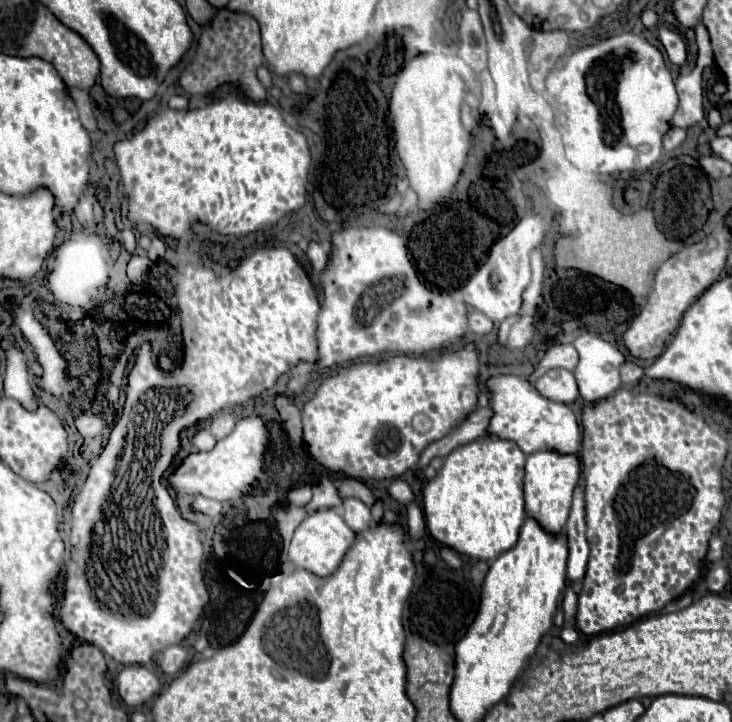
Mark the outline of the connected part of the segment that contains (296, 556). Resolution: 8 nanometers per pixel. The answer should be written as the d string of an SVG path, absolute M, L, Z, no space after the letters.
M317 510L313 514L309 514L301 526L295 530L295 536L291 540L289 546L289 560L297 566L297 568L305 568L309 572L313 572L315 576L331 576L337 566L341 564L345 552L353 546L355 540L355 532L343 522L343 518L337 514L337 510Z

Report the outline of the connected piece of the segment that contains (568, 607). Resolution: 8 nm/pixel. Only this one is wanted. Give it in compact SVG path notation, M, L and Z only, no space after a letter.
M567 584L565 592L563 592L563 614L565 614L565 622L571 622L575 618L575 612L577 612L577 594L575 594L575 588L571 584Z

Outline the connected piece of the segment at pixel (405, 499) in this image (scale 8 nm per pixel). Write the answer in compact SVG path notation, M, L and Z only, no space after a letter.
M401 478L393 480L388 492L395 500L405 504L405 506L415 498L411 486Z

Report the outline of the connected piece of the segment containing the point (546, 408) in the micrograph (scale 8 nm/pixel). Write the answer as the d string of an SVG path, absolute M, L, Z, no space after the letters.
M493 376L487 380L491 392L491 408L495 416L489 422L489 432L515 442L525 454L553 450L559 454L577 454L581 446L581 430L569 406L545 400L525 378Z

